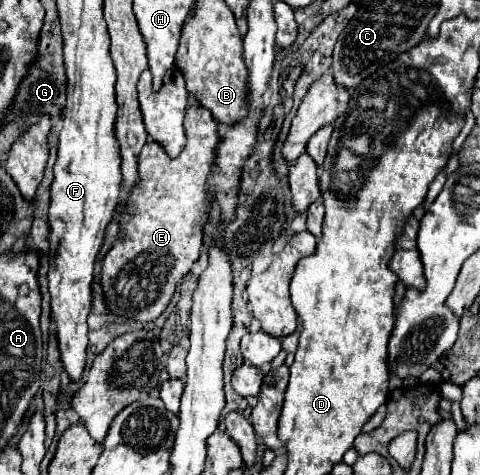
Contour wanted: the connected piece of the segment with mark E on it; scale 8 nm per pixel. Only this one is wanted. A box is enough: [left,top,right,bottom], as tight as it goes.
[100,101,220,323]

